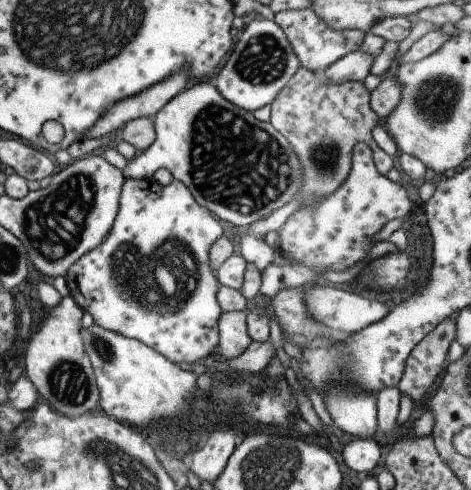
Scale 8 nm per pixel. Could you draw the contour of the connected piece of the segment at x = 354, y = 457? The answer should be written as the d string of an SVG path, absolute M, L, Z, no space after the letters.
M350 437L350 442L343 450L344 462L354 472L370 472L384 459L386 448L380 447L374 439Z

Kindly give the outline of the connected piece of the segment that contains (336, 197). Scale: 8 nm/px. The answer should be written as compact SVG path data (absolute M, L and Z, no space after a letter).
M358 142L352 152L352 161L353 162L349 176L346 178L346 181L336 190L336 192L334 192L332 195L329 195L326 199L321 199L321 202L317 203L317 206L313 207L312 209L298 208L298 210L294 212L288 218L288 220L286 220L286 223L278 231L281 239L281 244L278 248L282 248L286 252L292 254L292 256L298 260L296 264L302 264L306 267L332 266L331 270L336 271L340 271L346 267L352 266L353 264L356 264L356 262L362 260L362 258L366 256L368 250L370 250L370 248L375 245L370 245L368 243L368 238L374 236L374 234L380 231L381 228L388 222L397 218L403 218L411 210L411 201L409 200L409 195L407 194L406 190L404 190L404 188L402 188L399 183L392 182L381 169L374 167L373 153L369 145L366 145L364 142Z

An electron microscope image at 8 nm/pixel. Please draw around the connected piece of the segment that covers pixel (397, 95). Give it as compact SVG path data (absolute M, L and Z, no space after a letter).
M386 76L380 85L371 92L371 108L381 124L400 105L403 98L403 86L397 76Z

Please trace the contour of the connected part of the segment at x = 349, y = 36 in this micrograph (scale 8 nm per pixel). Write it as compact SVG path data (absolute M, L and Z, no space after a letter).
M310 7L277 12L274 21L288 38L301 67L318 74L322 74L346 54L358 51L364 42L364 31L332 30Z

